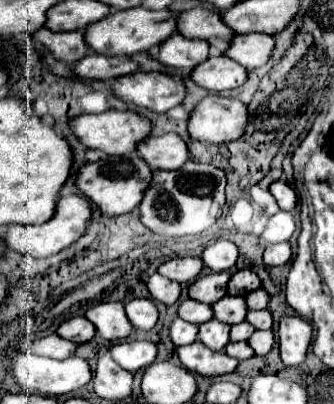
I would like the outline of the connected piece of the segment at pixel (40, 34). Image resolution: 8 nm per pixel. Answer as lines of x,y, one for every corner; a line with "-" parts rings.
41,27
35,33
35,39
41,41
57,61
63,63
77,63
79,59
83,59
87,53
91,53
91,49
85,43
83,31
63,31
63,33
53,33
45,27

